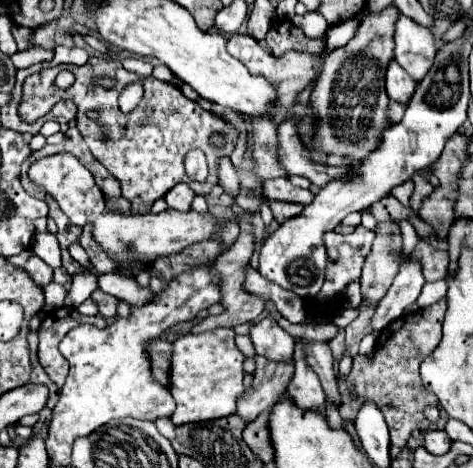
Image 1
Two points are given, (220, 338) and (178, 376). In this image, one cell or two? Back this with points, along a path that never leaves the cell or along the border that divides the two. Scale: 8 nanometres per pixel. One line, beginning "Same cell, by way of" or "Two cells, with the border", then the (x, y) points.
Same cell, by way of (197, 362)

